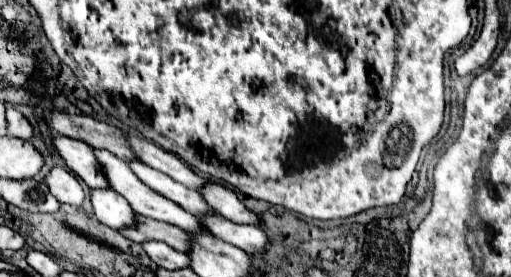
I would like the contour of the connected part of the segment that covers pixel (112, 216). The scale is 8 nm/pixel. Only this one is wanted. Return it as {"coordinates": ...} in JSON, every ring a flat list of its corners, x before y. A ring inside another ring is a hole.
{"coordinates":[[92,189,90,201,94,207,94,215,102,225,108,225,112,229,122,229,134,223,136,213,132,207,122,199,118,193,110,189]]}

